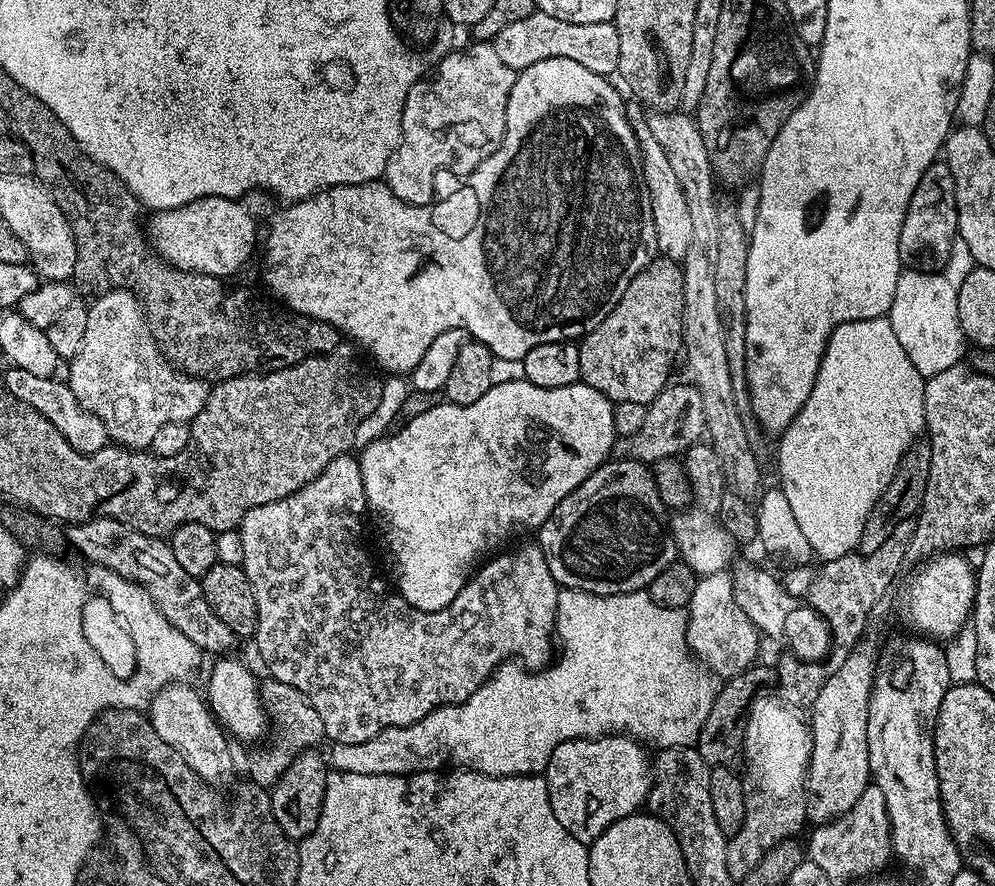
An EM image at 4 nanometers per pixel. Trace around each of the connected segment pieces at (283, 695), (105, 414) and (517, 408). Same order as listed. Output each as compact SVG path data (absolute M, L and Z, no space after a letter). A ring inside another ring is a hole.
M268 678L262 684L262 699L264 701L264 711L270 721L270 728L276 733L272 736L272 745L264 748L252 760L252 780L256 786L271 786L278 782L278 778L298 758L298 754L315 749L316 744L325 743L326 737L322 718L318 718L318 710L304 694L297 688L291 688L288 684L283 684L277 680Z
M113 288L110 292L99 293L93 300L96 301L87 305L86 338L82 338L82 350L78 350L78 354L71 357L69 364L72 365L68 368L66 383L87 412L102 418L109 441L119 444L122 448L151 449L154 434L161 426L166 426L166 422L192 422L199 417L209 403L209 381L177 370L164 357L156 345L148 319L144 317L144 305L133 292L129 292L127 288Z
M525 379L493 384L490 390L486 390L486 394L482 394L482 398L478 398L478 402L469 404L437 402L430 410L426 410L426 414L418 414L418 418L407 421L400 427L404 428L397 427L391 434L385 434L371 444L363 445L361 452L364 453L359 453L358 459L368 508L376 511L377 518L384 523L384 528L388 531L388 548L392 551L393 562L396 563L395 591L410 606L427 612L437 612L450 606L450 602L454 602L454 598L458 598L461 590L468 585L474 566L479 565L489 554L499 553L507 545L504 544L507 540L512 540L523 532L535 533L539 530L546 522L546 518L554 514L558 502L562 502L566 494L582 486L582 482L586 482L586 478L590 478L590 474L598 470L601 464L613 455L614 445L618 440L614 426L613 401L606 399L598 390L594 390L594 386L583 382L557 388L534 386Z

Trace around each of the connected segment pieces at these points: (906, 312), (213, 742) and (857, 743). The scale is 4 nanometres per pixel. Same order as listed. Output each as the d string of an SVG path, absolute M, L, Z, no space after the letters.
M957 238L952 243L952 253L944 268L936 272L901 271L898 278L898 286L894 289L894 302L888 311L890 326L894 326L894 334L898 337L898 343L902 350L906 350L906 358L914 362L914 370L926 378L934 374L942 374L942 370L950 370L950 366L961 363L964 357L964 344L966 337L960 329L958 322L958 290L962 290L962 282L966 282L966 274L974 267L974 261L970 254L970 246Z
M177 682L157 692L150 705L150 719L158 738L170 745L204 781L213 786L224 786L232 776L232 748L229 737L214 719L203 695Z
M867 642L857 644L850 658L838 670L829 672L826 686L818 690L818 698L810 705L812 753L808 763L807 819L813 825L846 814L862 798L862 790L870 783L866 722L877 671L878 652Z

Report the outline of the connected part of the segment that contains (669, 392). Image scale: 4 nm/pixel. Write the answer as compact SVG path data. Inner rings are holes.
M669 383L656 399L647 405L648 416L644 425L633 436L621 439L618 448L621 453L631 459L645 462L664 460L667 456L679 457L692 444L701 443L704 431L704 415L702 414L702 398L691 383Z

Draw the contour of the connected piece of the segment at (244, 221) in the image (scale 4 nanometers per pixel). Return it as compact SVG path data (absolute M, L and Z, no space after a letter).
M207 196L180 208L165 208L153 216L152 221L147 221L146 232L156 254L187 272L228 278L243 266L256 240L256 220L240 200Z

